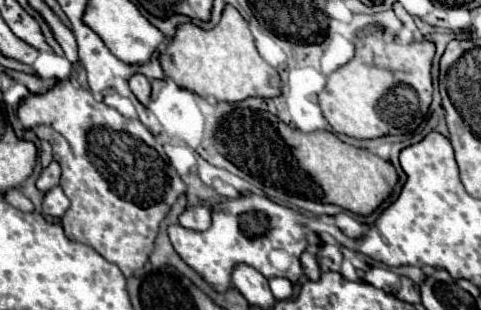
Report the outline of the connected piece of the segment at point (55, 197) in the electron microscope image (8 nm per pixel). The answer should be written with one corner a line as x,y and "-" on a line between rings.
56,185
48,193
44,193
44,201
42,201
44,215
58,219
58,217
62,217
62,213
66,213
68,207
70,207
70,199
64,195
60,185

